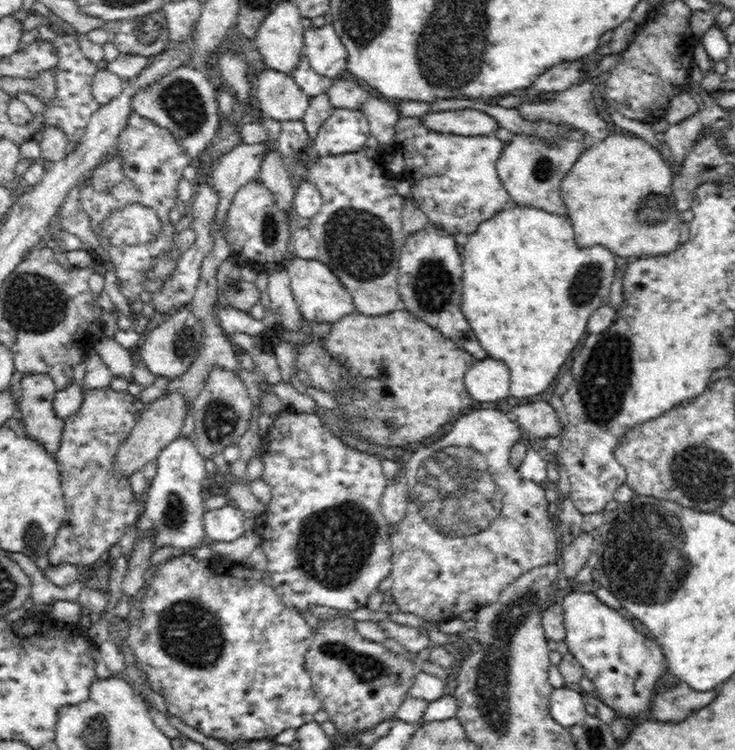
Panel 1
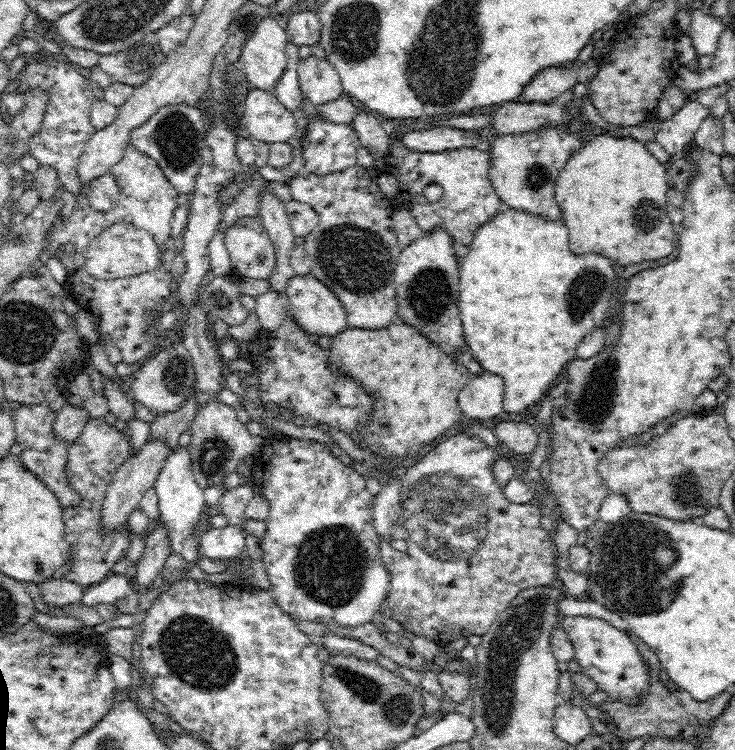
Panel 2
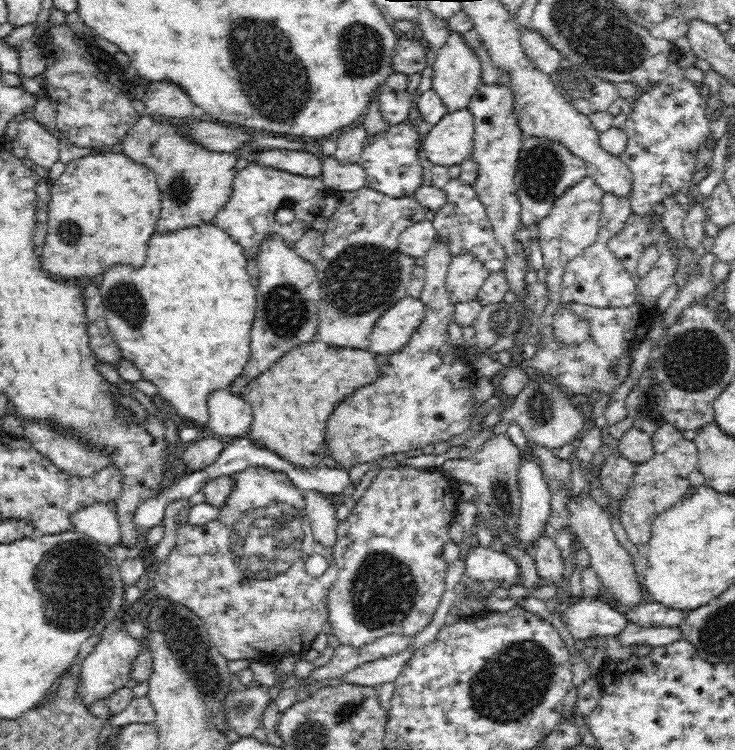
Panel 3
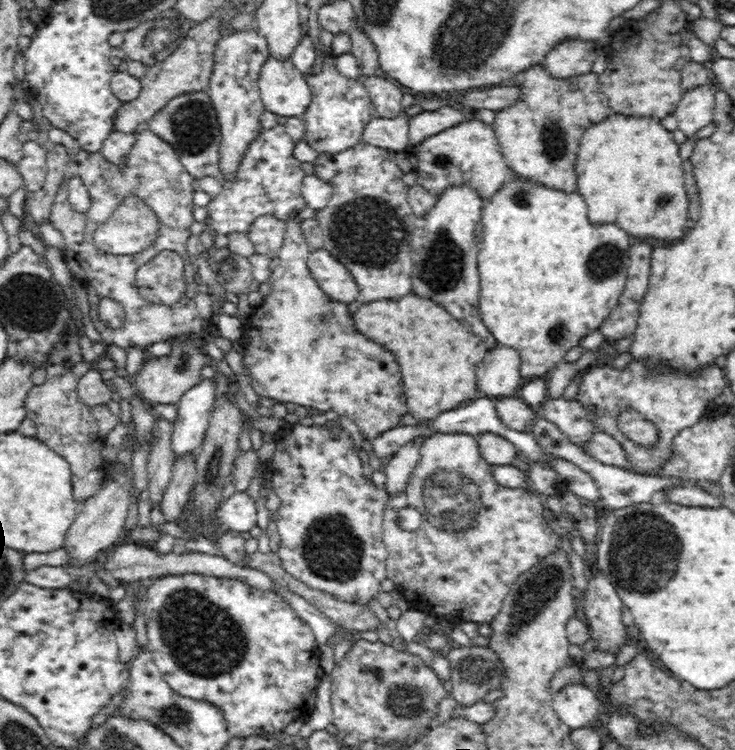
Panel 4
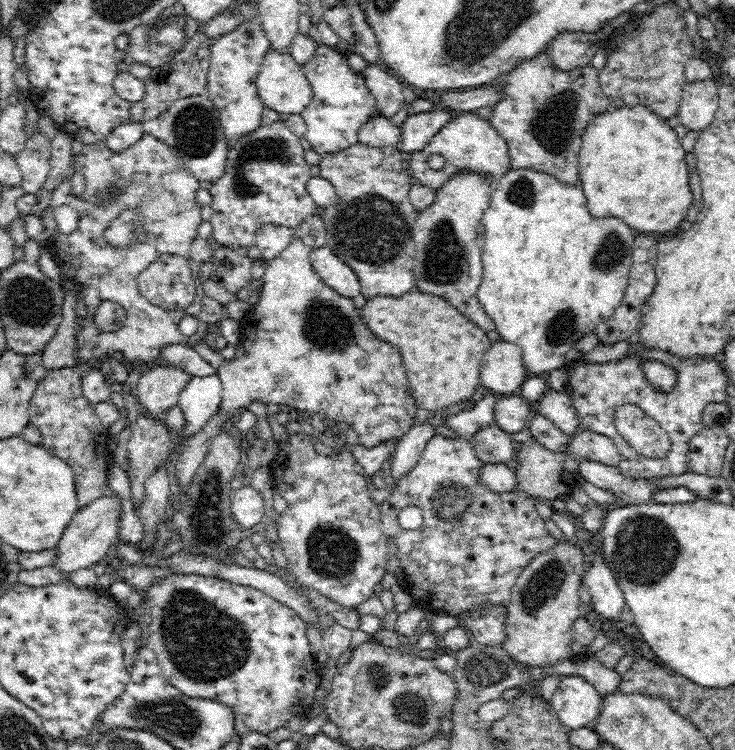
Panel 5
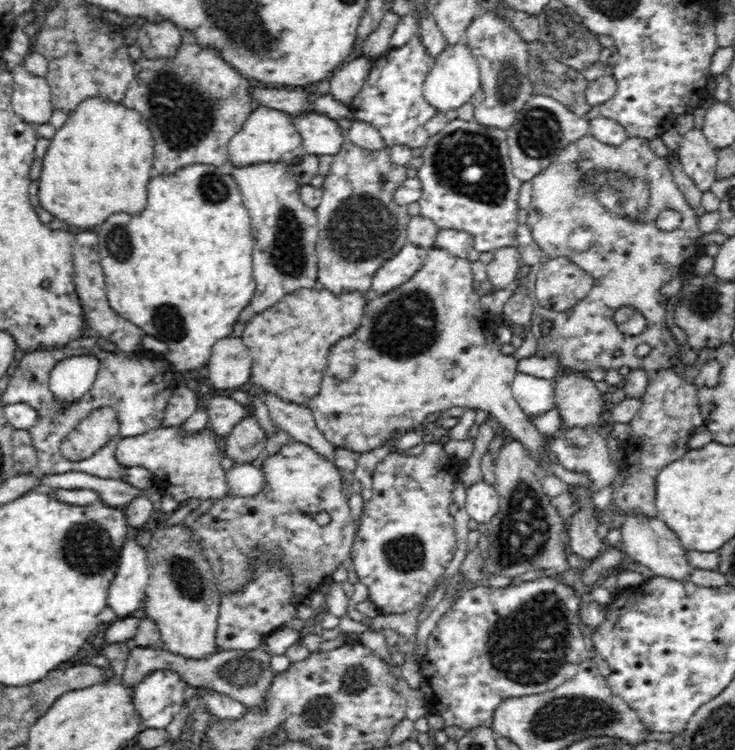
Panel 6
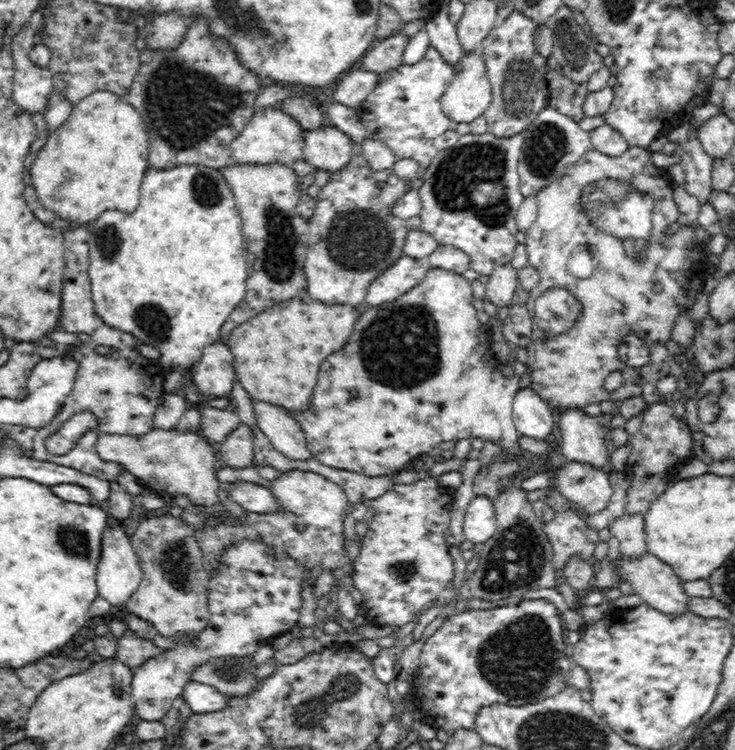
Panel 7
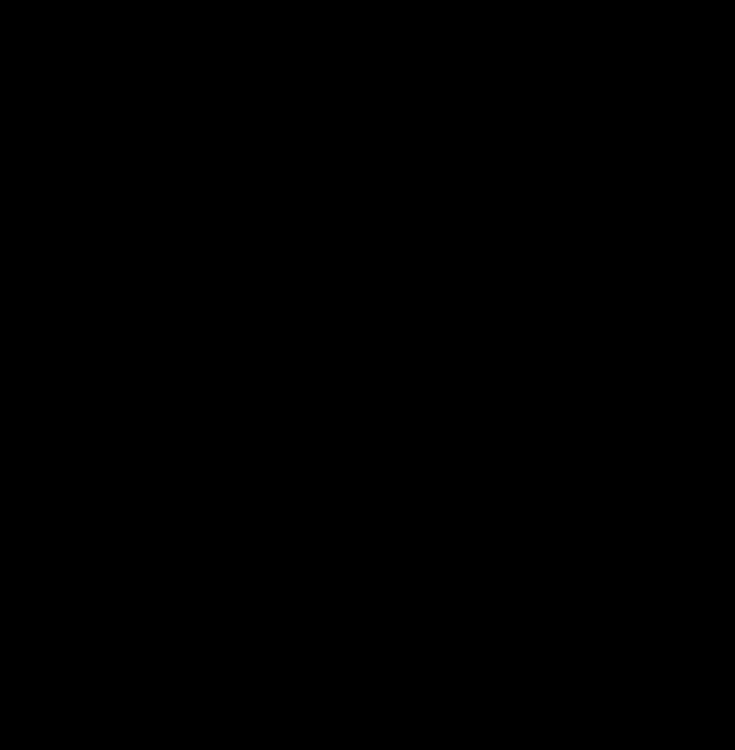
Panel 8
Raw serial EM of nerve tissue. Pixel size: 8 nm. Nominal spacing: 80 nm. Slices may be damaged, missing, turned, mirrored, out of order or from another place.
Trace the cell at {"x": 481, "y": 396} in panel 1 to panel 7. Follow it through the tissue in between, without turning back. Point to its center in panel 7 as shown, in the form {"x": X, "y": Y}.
{"x": 212, "y": 377}

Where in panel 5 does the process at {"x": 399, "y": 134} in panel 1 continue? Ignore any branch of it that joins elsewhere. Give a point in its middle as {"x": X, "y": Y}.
{"x": 469, "y": 143}

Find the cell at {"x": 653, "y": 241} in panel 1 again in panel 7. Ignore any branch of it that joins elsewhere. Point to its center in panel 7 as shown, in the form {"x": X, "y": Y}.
{"x": 97, "y": 158}

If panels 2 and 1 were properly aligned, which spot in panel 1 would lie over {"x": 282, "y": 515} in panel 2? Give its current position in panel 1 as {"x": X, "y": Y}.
{"x": 290, "y": 494}

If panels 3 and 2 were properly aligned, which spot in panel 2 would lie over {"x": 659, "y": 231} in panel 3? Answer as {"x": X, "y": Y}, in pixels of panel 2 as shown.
{"x": 59, "y": 203}

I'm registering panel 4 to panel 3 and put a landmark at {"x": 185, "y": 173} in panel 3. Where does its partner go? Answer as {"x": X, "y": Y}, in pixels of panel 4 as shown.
{"x": 547, "y": 137}

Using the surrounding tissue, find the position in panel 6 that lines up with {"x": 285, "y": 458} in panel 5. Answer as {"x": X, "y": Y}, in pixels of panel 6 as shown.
{"x": 449, "y": 458}

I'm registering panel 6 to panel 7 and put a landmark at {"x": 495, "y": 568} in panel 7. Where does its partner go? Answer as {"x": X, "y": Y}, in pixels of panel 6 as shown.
{"x": 499, "y": 547}

